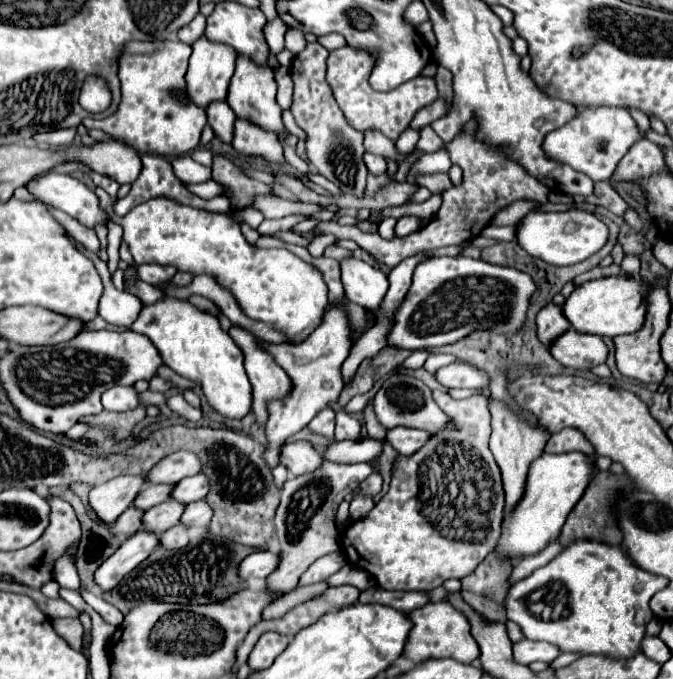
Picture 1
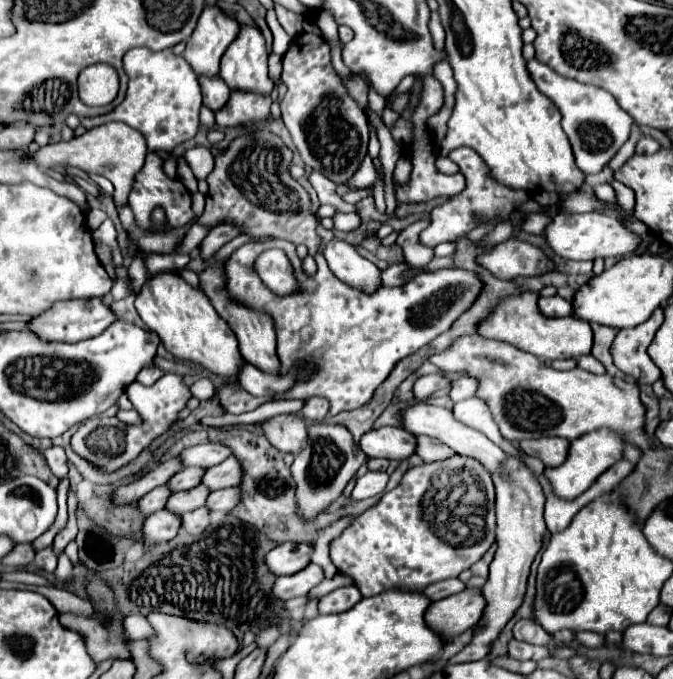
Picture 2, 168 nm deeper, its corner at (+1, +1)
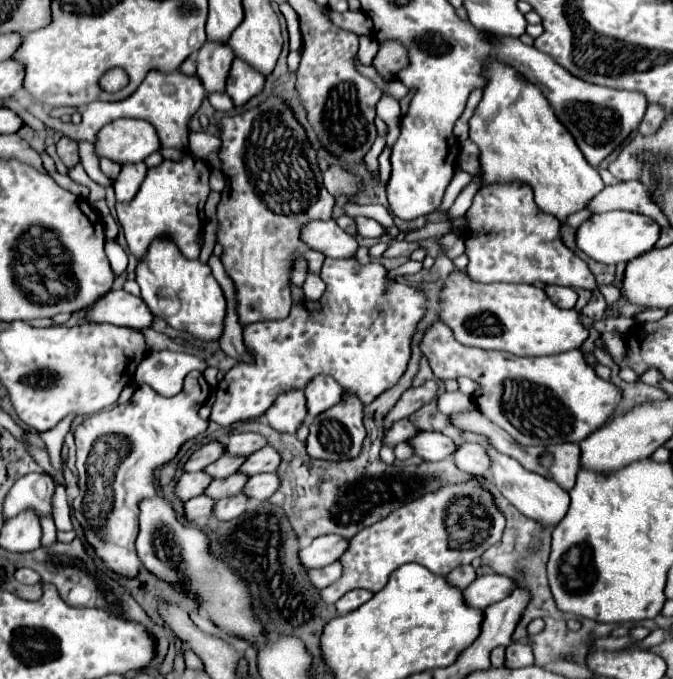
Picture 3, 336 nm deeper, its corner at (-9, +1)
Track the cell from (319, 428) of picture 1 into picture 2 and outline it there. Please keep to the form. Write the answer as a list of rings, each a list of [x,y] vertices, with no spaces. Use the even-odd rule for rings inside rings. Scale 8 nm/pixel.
[[[310,397],[306,399],[306,405],[302,409],[302,415],[310,421],[322,421],[328,413],[328,401],[322,397]]]

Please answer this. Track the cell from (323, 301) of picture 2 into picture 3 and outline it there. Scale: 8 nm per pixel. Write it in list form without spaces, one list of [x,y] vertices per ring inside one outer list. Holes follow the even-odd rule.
[[[328,257],[328,259],[324,261],[322,271],[320,271],[322,281],[326,283],[326,291],[324,291],[324,295],[322,295],[322,299],[320,299],[318,303],[306,301],[306,299],[304,299],[304,293],[302,293],[302,287],[292,285],[292,299],[294,299],[294,305],[292,305],[292,311],[290,311],[288,319],[284,319],[284,321],[262,321],[262,323],[254,323],[252,327],[244,327],[244,343],[256,351],[256,359],[254,359],[254,363],[236,363],[236,365],[224,375],[224,379],[222,379],[222,381],[218,383],[218,387],[216,387],[216,401],[214,401],[214,405],[212,405],[212,415],[210,415],[210,419],[212,419],[214,423],[222,425],[222,427],[228,427],[228,425],[232,425],[232,423],[236,423],[236,421],[256,419],[256,417],[260,417],[260,415],[264,415],[264,413],[268,411],[268,407],[274,403],[274,399],[276,399],[280,393],[286,393],[286,391],[290,391],[290,389],[300,389],[300,387],[304,389],[304,387],[308,385],[308,381],[310,381],[312,377],[316,377],[316,375],[332,375],[332,377],[344,387],[344,393],[356,393],[364,405],[372,403],[372,399],[376,399],[376,397],[378,397],[380,393],[384,393],[388,387],[396,385],[398,379],[400,379],[400,375],[404,373],[404,369],[406,369],[406,365],[408,365],[408,359],[410,359],[410,337],[414,335],[416,325],[418,325],[418,321],[422,319],[422,315],[424,315],[426,297],[424,297],[424,293],[422,293],[420,289],[402,285],[402,283],[396,283],[396,281],[388,281],[388,279],[386,279],[386,273],[388,273],[386,267],[380,265],[380,263],[376,263],[376,261],[372,261],[372,263],[368,263],[368,265],[360,265],[356,259],[330,259],[330,257]]]

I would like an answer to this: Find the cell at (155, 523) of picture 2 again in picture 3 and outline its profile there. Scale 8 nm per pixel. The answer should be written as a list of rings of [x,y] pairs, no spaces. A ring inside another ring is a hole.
[[[198,495],[190,501],[186,501],[186,517],[188,521],[198,521],[198,519],[206,519],[212,515],[212,509],[214,509],[214,499],[208,497],[208,495]]]

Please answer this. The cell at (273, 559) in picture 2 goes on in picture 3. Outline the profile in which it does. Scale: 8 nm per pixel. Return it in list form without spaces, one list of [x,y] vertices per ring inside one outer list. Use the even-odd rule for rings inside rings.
[[[322,535],[322,537],[316,537],[308,547],[300,551],[300,561],[308,569],[326,567],[338,561],[346,549],[348,549],[348,539],[340,535]]]

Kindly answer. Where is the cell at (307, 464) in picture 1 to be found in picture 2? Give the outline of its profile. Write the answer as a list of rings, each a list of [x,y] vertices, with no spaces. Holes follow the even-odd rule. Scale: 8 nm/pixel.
[[[276,415],[264,423],[266,439],[282,453],[302,451],[306,441],[306,425],[298,415]]]

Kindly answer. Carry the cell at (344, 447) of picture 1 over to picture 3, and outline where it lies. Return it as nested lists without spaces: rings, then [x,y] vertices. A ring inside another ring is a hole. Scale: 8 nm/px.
[[[422,431],[414,439],[410,439],[410,443],[414,445],[416,455],[420,455],[426,461],[450,459],[458,447],[450,437],[434,431]]]

